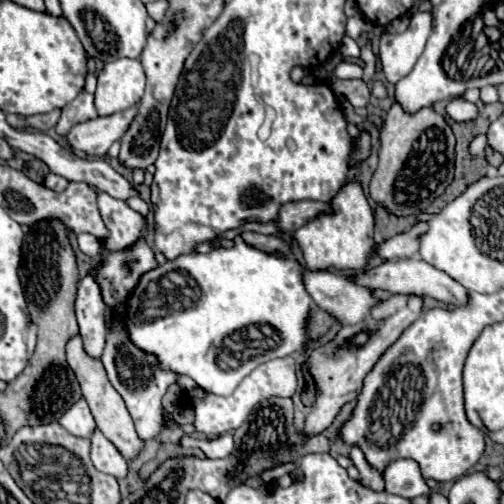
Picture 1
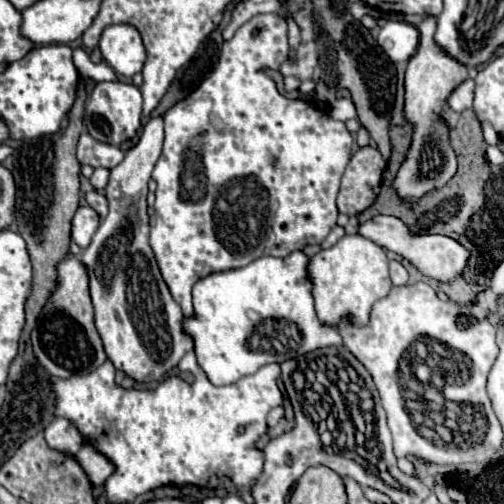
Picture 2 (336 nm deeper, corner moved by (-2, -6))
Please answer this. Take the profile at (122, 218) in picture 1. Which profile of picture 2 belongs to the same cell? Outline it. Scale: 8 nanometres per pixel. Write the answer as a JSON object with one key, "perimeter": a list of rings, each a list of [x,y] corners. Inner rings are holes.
{"perimeter":[[[80,207],[72,221],[72,241],[86,249],[100,227],[100,215],[92,207]]]}

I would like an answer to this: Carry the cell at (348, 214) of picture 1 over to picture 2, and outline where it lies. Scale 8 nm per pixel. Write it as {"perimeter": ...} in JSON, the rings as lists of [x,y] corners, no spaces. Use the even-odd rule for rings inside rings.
{"perimeter":[[[344,235],[334,247],[318,251],[308,261],[308,277],[312,281],[312,295],[320,321],[336,325],[342,315],[352,315],[354,323],[362,325],[368,319],[372,303],[386,297],[392,289],[388,275],[388,257],[382,247],[360,237]]]}

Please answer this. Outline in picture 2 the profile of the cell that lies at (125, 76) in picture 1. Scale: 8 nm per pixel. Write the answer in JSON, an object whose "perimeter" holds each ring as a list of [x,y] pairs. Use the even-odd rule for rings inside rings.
{"perimeter":[[[104,81],[104,83],[96,83],[92,95],[86,101],[84,125],[94,139],[102,143],[120,145],[122,141],[136,135],[140,127],[140,111],[142,111],[142,93],[134,83]]]}

